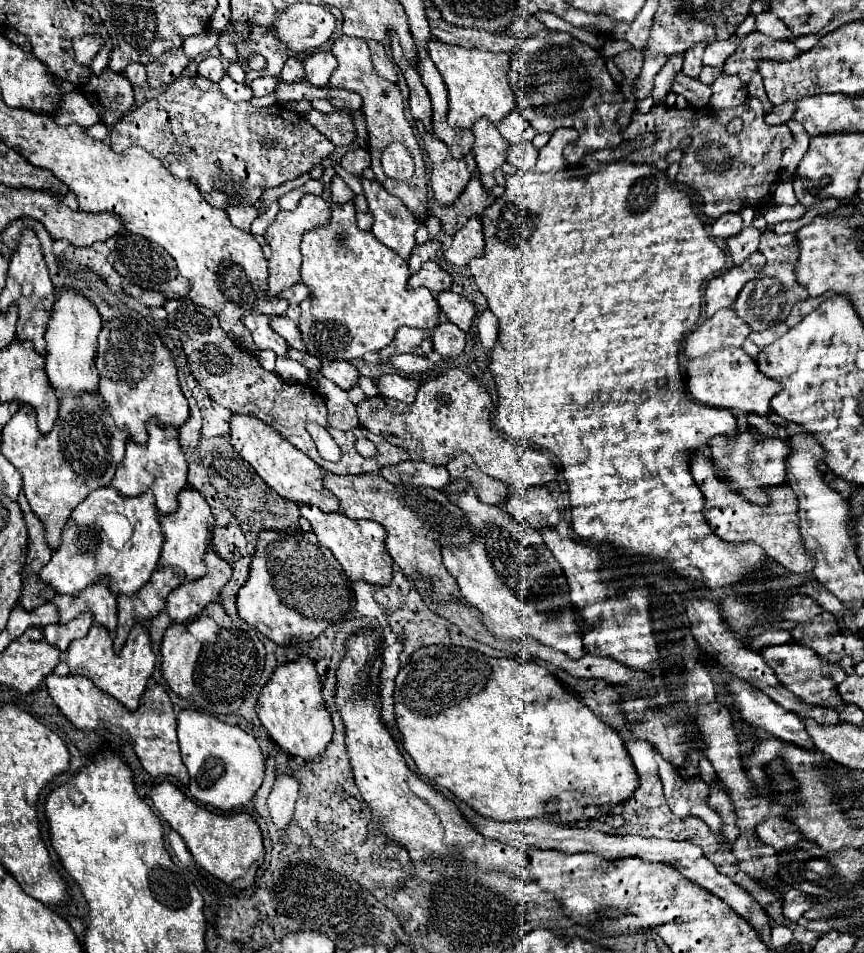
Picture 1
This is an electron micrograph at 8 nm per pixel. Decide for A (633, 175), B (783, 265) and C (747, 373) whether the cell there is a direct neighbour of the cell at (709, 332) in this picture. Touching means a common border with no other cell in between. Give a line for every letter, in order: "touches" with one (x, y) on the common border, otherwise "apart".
A: touches (686, 335)
B: touches (742, 318)
C: touches (700, 357)

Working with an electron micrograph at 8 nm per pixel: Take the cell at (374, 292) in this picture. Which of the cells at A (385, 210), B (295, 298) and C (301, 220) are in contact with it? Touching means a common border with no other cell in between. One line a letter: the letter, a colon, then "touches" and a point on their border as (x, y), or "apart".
A: touches (388, 246)
B: touches (307, 290)
C: touches (305, 233)

